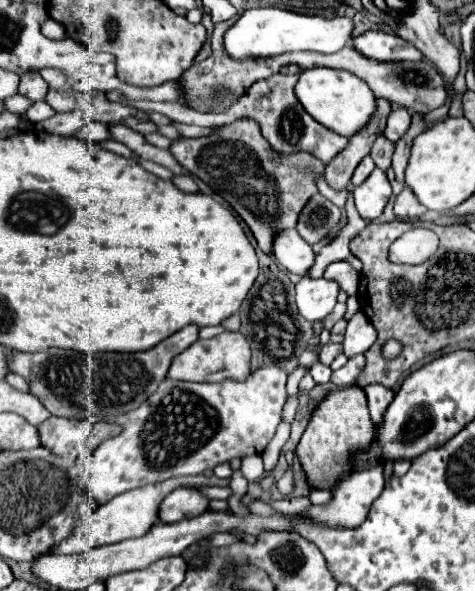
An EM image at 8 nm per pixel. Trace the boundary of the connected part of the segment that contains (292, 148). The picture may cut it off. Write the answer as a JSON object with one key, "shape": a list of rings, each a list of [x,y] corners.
{"shape":[[[274,74],[274,76],[266,78],[266,80],[258,80],[226,112],[198,112],[198,110],[192,110],[192,108],[186,108],[186,106],[180,106],[180,104],[172,104],[172,102],[128,102],[128,100],[124,100],[120,96],[120,92],[108,92],[108,98],[110,100],[124,102],[124,104],[130,104],[130,106],[136,106],[140,110],[160,112],[160,114],[168,116],[170,120],[176,120],[176,122],[196,124],[196,126],[208,126],[208,128],[218,126],[218,124],[230,124],[230,120],[238,120],[238,118],[250,116],[256,122],[260,122],[262,132],[264,132],[264,138],[278,152],[292,154],[292,152],[298,152],[298,150],[306,150],[306,152],[312,152],[316,158],[320,158],[322,162],[328,164],[336,154],[340,154],[348,146],[348,138],[344,138],[344,136],[336,134],[336,132],[324,128],[320,122],[316,122],[302,108],[302,104],[296,100],[296,94],[294,94],[294,86],[296,86],[298,78],[300,78],[300,74],[294,74],[294,76]]]}

